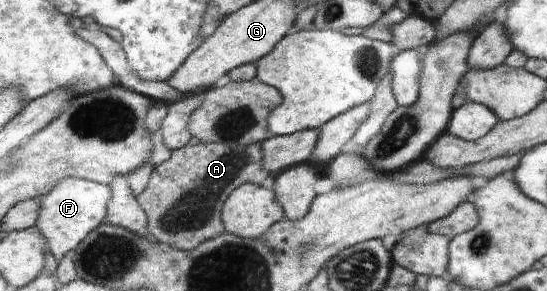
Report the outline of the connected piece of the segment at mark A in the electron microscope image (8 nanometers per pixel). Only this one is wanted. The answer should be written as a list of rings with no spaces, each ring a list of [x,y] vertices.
[[[255,142],[248,146],[222,143],[186,145],[172,150],[171,156],[158,166],[154,166],[145,190],[136,195],[139,205],[147,216],[147,229],[151,236],[165,245],[178,250],[192,250],[211,238],[225,232],[222,212],[226,200],[240,185],[254,183],[267,185],[271,189],[275,185],[276,176],[264,168],[262,142]]]

